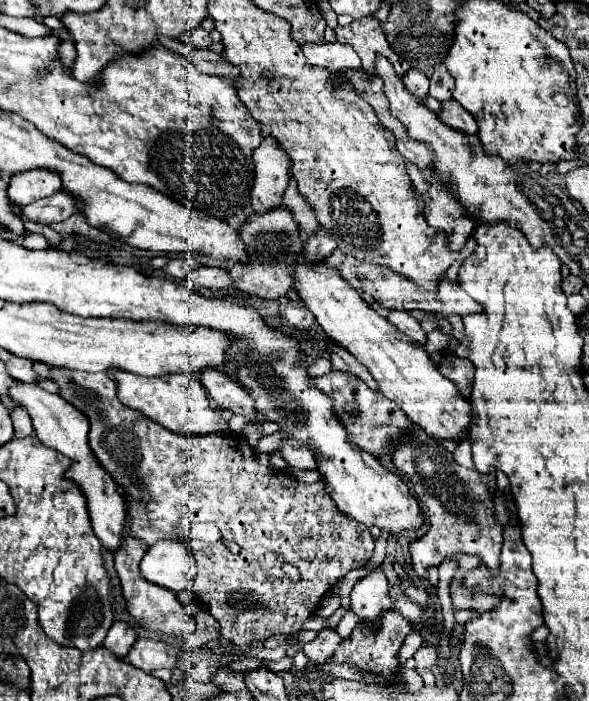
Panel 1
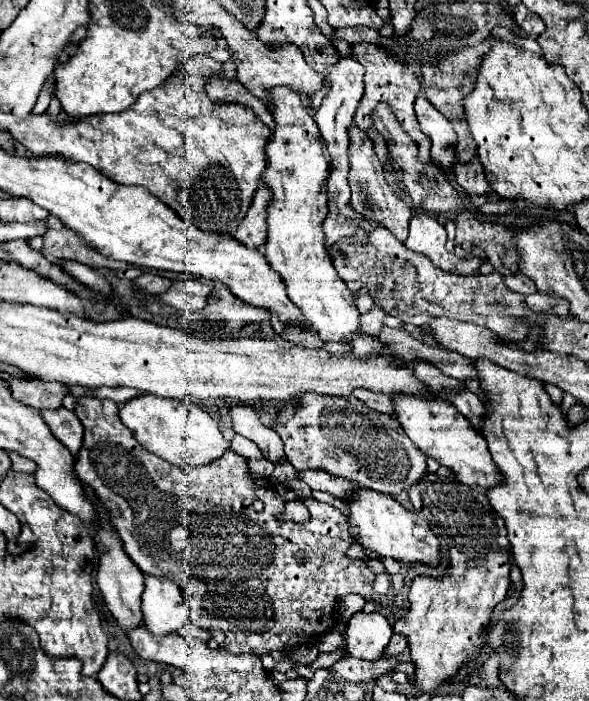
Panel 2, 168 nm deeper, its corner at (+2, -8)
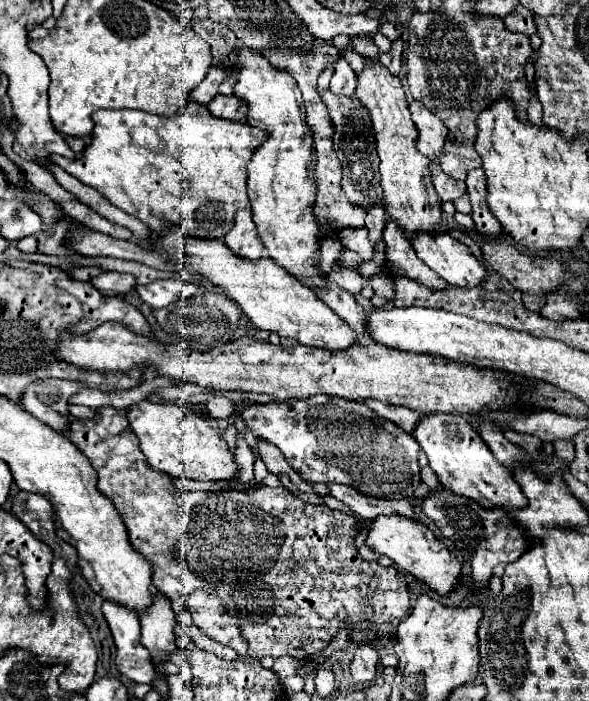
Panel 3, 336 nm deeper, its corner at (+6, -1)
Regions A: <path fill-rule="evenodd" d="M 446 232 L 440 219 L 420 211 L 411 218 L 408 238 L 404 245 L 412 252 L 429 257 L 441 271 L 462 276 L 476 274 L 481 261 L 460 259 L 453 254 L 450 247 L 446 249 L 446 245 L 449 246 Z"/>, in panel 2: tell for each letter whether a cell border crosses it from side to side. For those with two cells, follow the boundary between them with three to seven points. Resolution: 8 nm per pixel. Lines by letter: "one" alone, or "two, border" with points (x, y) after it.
A: one

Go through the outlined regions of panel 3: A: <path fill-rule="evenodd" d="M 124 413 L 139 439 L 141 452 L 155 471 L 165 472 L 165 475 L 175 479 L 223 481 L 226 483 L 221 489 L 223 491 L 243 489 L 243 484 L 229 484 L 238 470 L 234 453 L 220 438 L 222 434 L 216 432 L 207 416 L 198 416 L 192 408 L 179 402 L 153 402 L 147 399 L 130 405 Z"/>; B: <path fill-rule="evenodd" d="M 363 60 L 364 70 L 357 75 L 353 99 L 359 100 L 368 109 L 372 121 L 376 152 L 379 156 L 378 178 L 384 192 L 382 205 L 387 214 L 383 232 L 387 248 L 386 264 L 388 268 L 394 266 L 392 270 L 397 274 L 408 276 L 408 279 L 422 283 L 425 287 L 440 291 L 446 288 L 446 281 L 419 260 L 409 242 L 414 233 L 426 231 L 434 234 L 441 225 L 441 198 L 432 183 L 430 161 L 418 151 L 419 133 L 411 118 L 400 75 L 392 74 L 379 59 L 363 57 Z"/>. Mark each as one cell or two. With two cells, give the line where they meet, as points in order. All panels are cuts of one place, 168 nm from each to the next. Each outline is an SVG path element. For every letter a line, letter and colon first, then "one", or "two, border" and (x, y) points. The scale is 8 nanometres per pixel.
A: one
B: two, border (387, 217), (389, 216), (402, 229), (408, 239)

